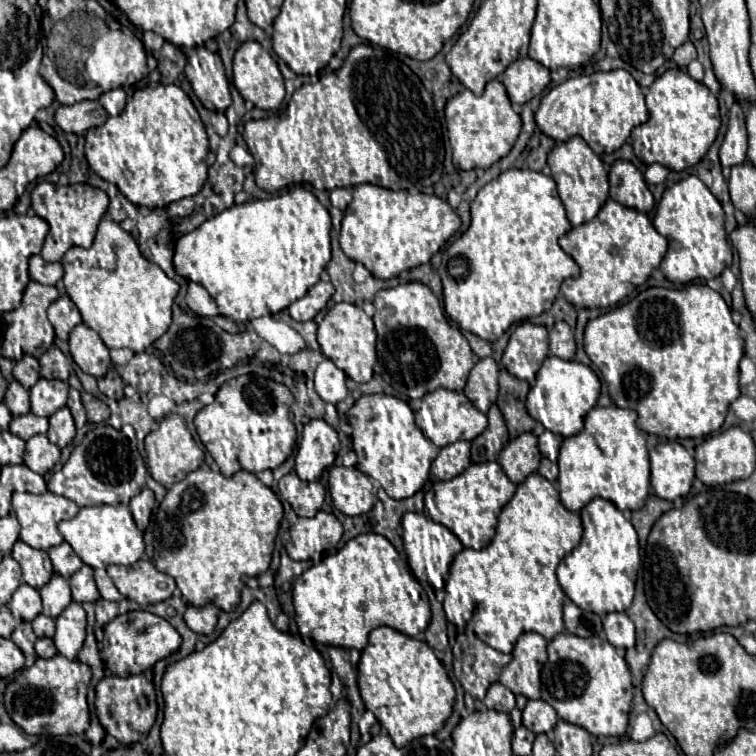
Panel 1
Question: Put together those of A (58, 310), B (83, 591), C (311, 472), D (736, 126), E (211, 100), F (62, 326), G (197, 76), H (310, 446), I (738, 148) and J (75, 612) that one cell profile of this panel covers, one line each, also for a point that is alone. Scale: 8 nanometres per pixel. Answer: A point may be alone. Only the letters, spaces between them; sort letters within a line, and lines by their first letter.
A F
B
C H
D I
E G
J

